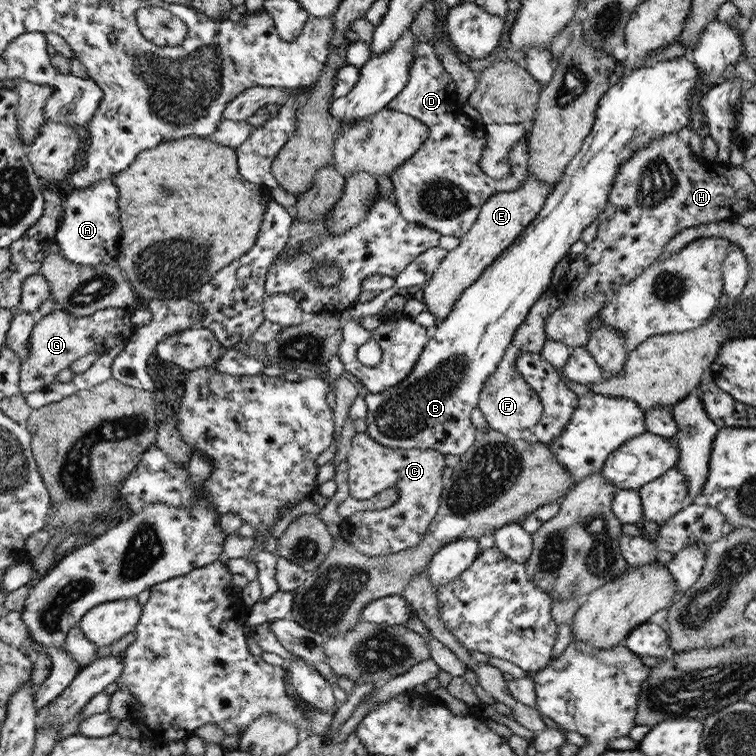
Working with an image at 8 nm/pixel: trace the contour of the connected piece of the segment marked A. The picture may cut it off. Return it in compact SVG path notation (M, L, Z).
M110 178L99 180L97 184L86 189L76 188L67 196L61 224L55 236L60 255L66 261L90 267L108 265L117 261L120 252L118 248L120 212L116 202L118 202L118 188Z

